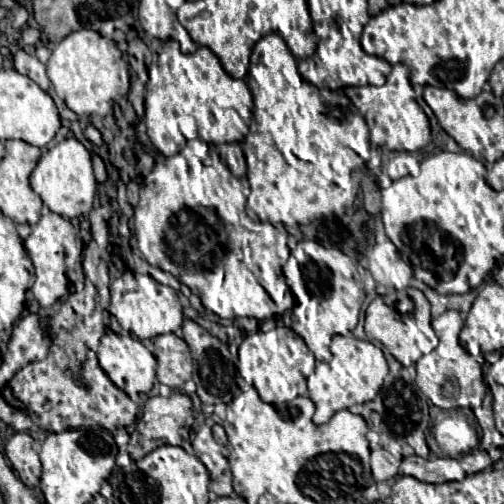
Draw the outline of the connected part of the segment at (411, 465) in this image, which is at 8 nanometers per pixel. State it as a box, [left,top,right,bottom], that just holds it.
[399,456,467,484]

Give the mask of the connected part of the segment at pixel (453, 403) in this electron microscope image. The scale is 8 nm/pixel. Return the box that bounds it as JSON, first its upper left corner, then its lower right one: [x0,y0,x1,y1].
[417,310,486,408]

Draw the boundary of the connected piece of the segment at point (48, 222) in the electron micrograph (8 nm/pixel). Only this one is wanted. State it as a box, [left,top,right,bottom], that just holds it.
[25,214,83,308]

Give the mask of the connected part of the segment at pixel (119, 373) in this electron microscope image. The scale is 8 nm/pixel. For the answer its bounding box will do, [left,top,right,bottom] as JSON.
[97,330,157,396]

